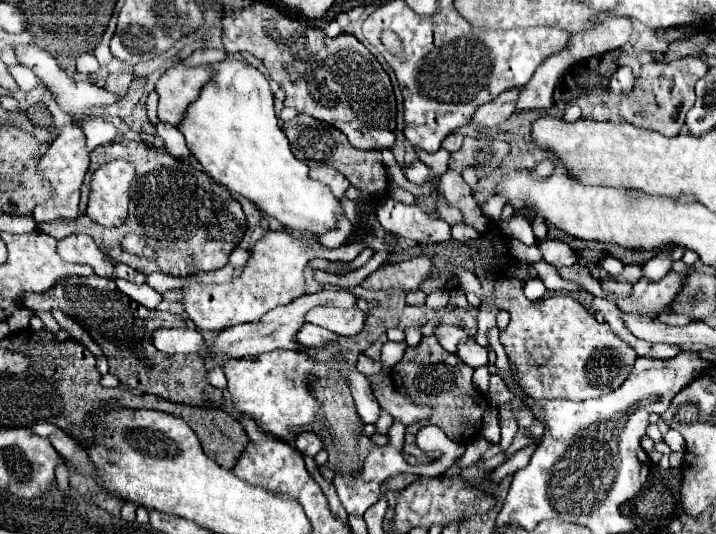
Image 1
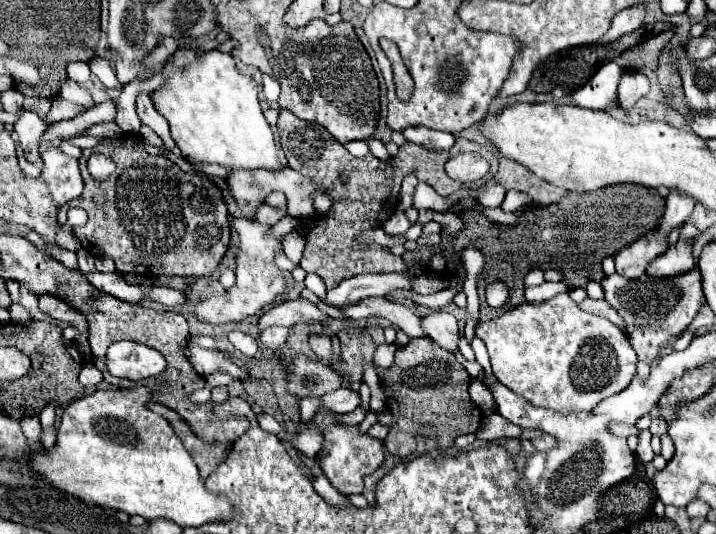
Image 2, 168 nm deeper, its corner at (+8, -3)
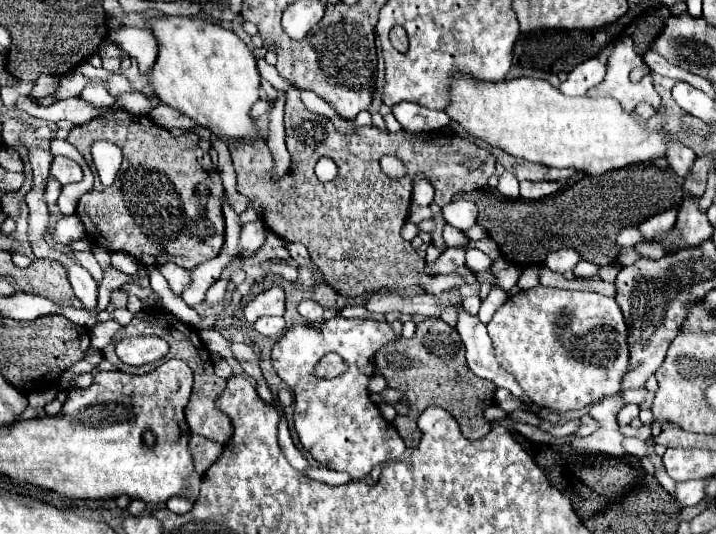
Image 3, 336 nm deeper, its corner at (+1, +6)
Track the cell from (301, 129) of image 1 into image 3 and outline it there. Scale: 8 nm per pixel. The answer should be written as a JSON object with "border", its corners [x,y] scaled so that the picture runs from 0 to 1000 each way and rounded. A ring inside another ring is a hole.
{"border":[[[404,170],[398,189],[398,268],[406,290],[406,316],[387,339],[378,335],[378,320],[381,320],[378,283],[372,275],[370,264],[320,268],[323,301],[331,324],[331,358],[348,373],[362,376],[367,391],[367,418],[392,448],[423,455],[437,493],[448,504],[448,511],[459,526],[459,534],[468,537],[476,552],[487,552],[487,556],[524,549],[535,541],[566,541],[574,534],[588,534],[585,507],[591,504],[594,485],[574,463],[571,451],[560,444],[560,425],[568,414],[574,384],[574,335],[580,324],[591,320],[599,328],[599,335],[608,346],[606,378],[613,388],[630,380],[633,365],[638,361],[677,350],[680,335],[691,324],[691,294],[680,279],[672,279],[647,257],[638,253],[624,257],[613,249],[577,253],[563,242],[557,249],[543,249],[543,245],[532,245],[524,234],[501,238],[493,249],[479,249],[468,242],[462,223],[432,208],[420,193],[412,170]],[[535,290],[552,290],[554,298],[560,298],[566,309],[566,331],[560,335],[541,331],[529,313],[529,298]],[[446,294],[462,294],[471,309],[471,331],[459,343],[448,343],[440,331],[437,313],[446,301]],[[649,298],[669,298],[672,313],[666,320],[652,320],[647,313]]]}

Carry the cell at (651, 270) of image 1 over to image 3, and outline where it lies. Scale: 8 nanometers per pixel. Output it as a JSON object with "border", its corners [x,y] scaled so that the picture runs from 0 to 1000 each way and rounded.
{"border":[[[934,264],[929,290],[932,290],[929,298],[932,298],[932,305],[937,309],[937,316],[940,316],[948,331],[959,331],[965,309],[968,309],[968,301],[971,301],[968,279],[957,275],[957,272],[948,268],[948,264]]]}

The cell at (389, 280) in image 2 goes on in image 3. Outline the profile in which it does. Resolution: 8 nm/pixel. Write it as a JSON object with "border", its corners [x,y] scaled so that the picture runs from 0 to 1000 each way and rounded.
{"border":[[[624,463],[605,496],[594,496],[594,511],[602,519],[633,511],[635,504],[649,496],[649,474],[652,474],[649,463]]]}

